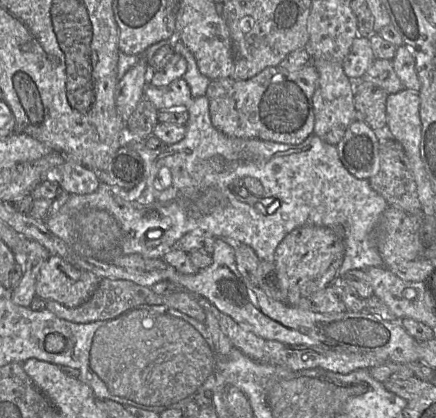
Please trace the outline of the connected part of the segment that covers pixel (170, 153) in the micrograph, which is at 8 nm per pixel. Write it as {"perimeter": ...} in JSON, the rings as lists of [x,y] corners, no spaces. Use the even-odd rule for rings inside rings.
{"perimeter":[[[206,95],[193,98],[190,106],[188,107],[188,113],[189,118],[186,123],[185,137],[175,144],[164,145],[163,147],[157,149],[148,148],[145,145],[145,140],[139,140],[127,136],[125,123],[125,145],[131,145],[131,147],[137,151],[144,161],[145,178],[143,181],[130,190],[123,189],[116,185],[109,185],[104,182],[100,182],[99,187],[93,193],[81,195],[70,194],[67,201],[63,204],[59,211],[46,219],[45,225],[47,228],[54,235],[65,241],[77,254],[85,257],[92,257],[103,262],[113,263],[115,258],[128,254],[140,254],[146,258],[163,258],[167,252],[174,249],[175,243],[189,232],[213,236],[215,238],[223,238],[231,243],[243,243],[251,247],[260,260],[273,261],[277,246],[289,232],[303,225],[315,225],[328,227],[335,230],[344,240],[345,254],[338,271],[338,276],[342,276],[347,271],[353,269],[366,270],[370,267],[384,266],[377,247],[377,234],[381,215],[388,207],[388,204],[381,195],[371,188],[369,180],[358,179],[345,168],[339,158],[336,145],[324,142],[313,133],[298,145],[284,144],[261,139],[229,137],[217,130],[212,124],[209,100]],[[154,229],[161,229],[162,236],[159,238],[147,236],[148,231]]]}

